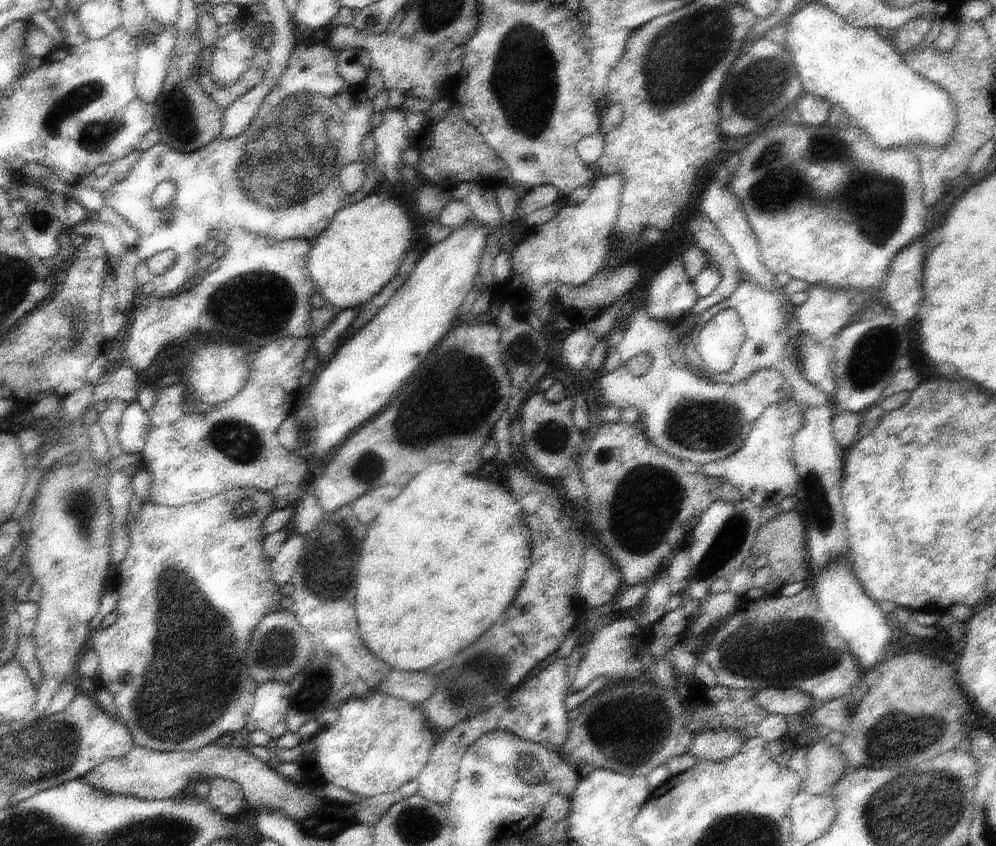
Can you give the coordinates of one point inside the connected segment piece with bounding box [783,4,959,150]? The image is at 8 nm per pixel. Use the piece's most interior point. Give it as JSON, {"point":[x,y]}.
{"point":[858,69]}

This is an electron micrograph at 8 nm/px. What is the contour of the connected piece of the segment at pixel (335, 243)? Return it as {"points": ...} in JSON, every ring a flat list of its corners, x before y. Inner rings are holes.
{"points":[[373,190,361,202,339,210,315,244,311,244,307,268,317,292,341,312,359,308,399,274,411,236,413,226,405,214,405,204,389,190]]}

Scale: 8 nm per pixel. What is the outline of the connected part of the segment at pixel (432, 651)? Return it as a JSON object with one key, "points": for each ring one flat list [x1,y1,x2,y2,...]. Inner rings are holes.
{"points":[[449,460,429,464,425,470,417,472,413,480,403,488,403,492,389,504,389,518,375,518,375,522,367,530,367,538,363,542,363,550,359,554,361,562,357,566,357,584,355,584,355,616,359,624,359,634,363,638,363,644,369,648,371,654,387,662,393,670,403,670,403,672,427,672,427,670,437,670,457,658,463,650,467,650,471,644,475,644,501,616,503,612,515,602,515,596,519,588,523,588,525,572,531,564,531,530,527,528,521,504,513,498,511,490,505,488,503,484,477,478,471,474,465,474,459,466,451,464]]}

